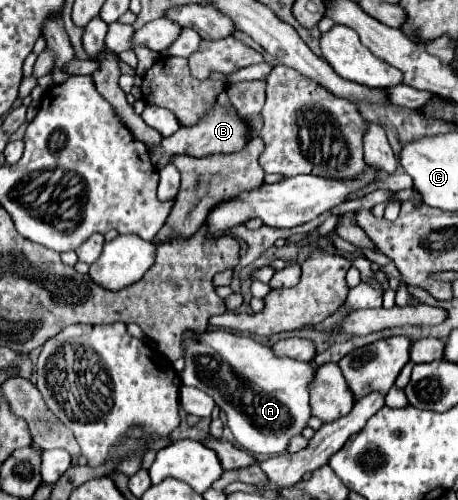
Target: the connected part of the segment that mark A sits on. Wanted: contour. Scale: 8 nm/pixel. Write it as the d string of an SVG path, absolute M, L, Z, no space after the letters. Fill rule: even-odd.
M209 329L201 333L201 337L195 337L191 331L185 331L181 345L185 359L185 369L181 371L183 385L197 387L217 401L217 405L227 413L227 425L233 437L241 443L245 451L279 455L281 451L285 451L287 441L303 431L307 419L311 417L307 385L313 379L313 369L309 363L295 361L289 357L275 357L271 347L257 343L247 335L237 335L221 329Z

